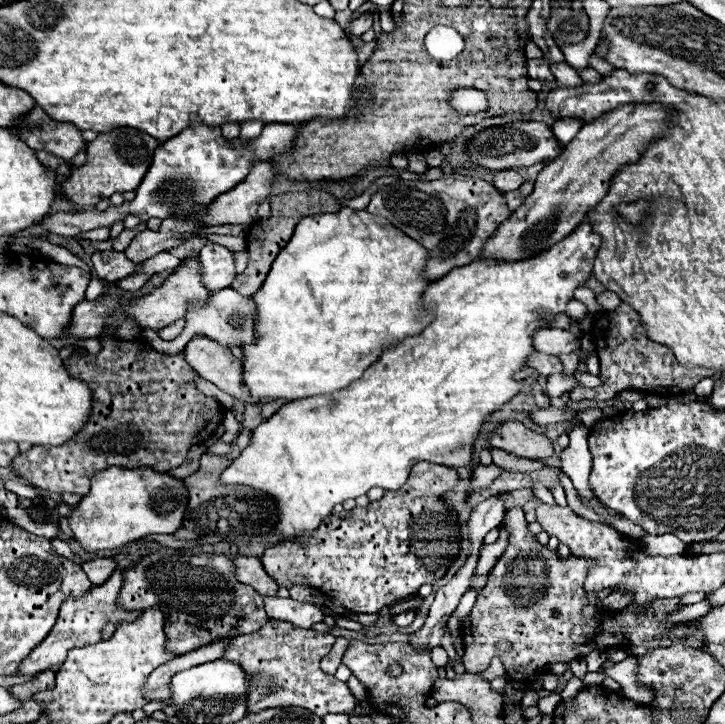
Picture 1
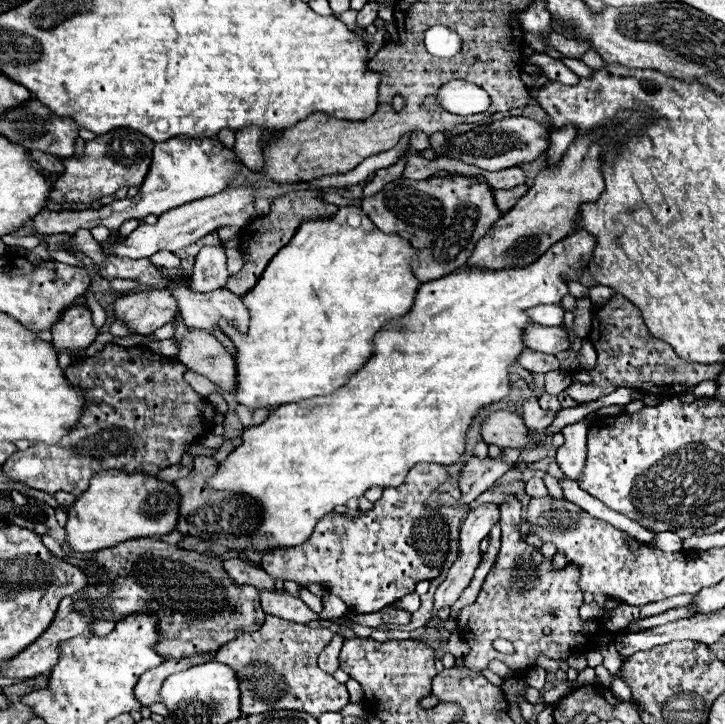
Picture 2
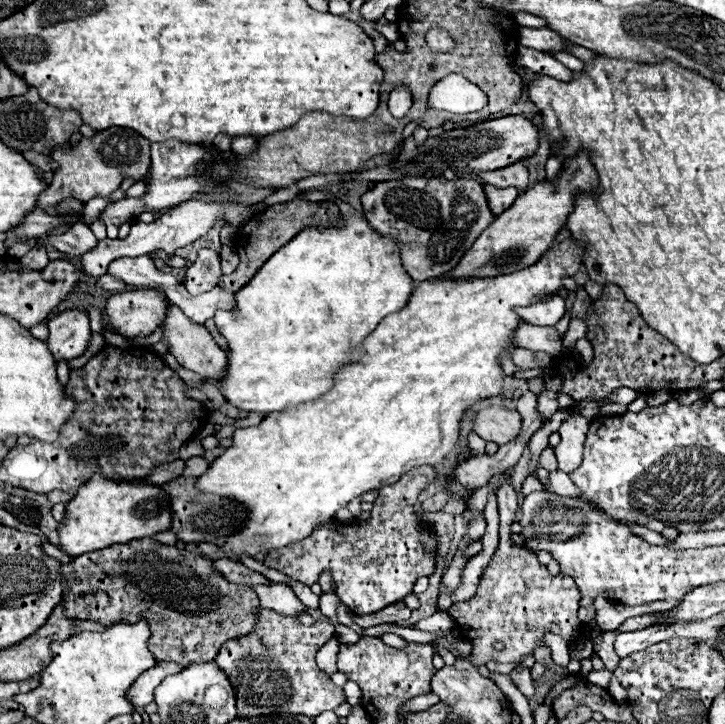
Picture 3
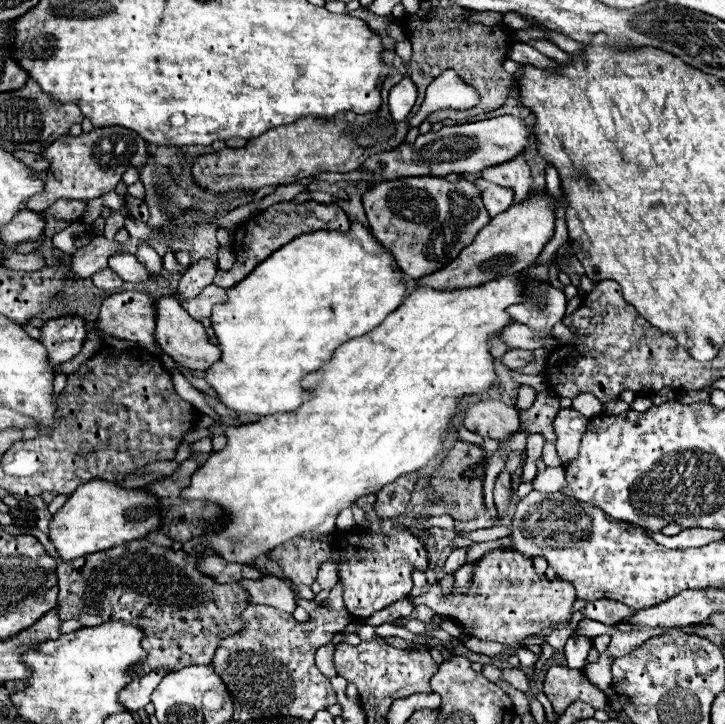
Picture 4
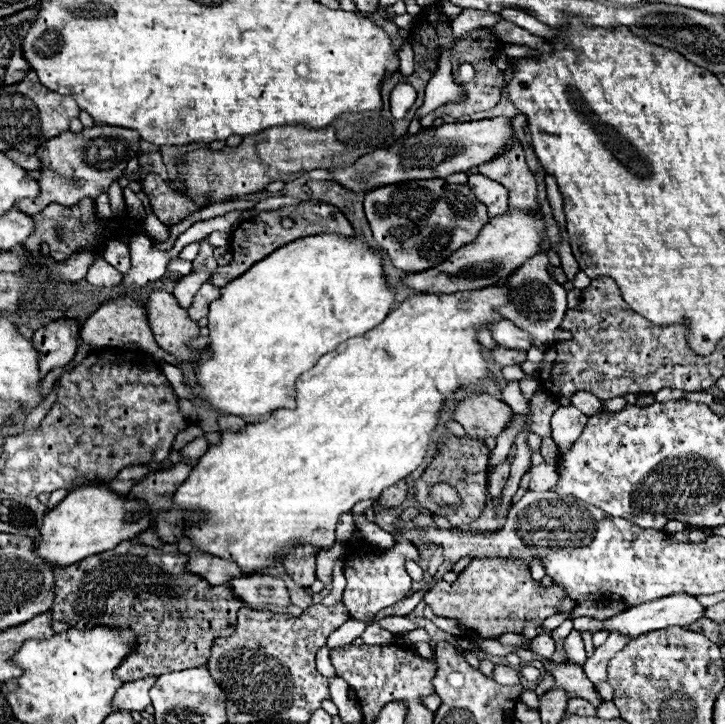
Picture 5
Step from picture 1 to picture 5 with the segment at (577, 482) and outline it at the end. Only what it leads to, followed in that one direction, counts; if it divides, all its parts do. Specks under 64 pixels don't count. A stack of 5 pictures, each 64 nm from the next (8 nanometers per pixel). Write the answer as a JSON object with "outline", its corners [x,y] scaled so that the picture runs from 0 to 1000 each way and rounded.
{"outline":[[[772,561],[761,575],[761,605],[772,624],[783,624],[800,605],[808,575],[792,561]]]}

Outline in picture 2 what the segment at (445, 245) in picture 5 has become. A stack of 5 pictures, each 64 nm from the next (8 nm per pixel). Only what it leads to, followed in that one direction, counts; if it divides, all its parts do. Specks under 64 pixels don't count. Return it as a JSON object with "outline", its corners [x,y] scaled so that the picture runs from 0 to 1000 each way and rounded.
{"outline":[[[646,243],[566,249],[552,246],[532,254],[521,268],[499,279],[499,290],[532,323],[549,323],[577,343],[577,359],[568,373],[579,390],[604,387],[640,367],[659,331],[692,301],[679,260],[670,251]]]}

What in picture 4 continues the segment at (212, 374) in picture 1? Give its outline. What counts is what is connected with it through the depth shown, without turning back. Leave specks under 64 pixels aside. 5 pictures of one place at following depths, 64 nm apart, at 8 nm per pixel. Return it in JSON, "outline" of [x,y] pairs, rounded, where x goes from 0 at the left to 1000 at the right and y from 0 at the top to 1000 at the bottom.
{"outline":[[[223,409],[223,412],[215,414],[215,423],[218,423],[215,472],[248,506],[262,508],[262,511],[273,511],[273,514],[284,514],[292,503],[298,503],[303,497],[303,481],[290,475],[290,470],[284,464],[284,453],[276,445],[265,442],[259,436],[259,431],[254,431],[254,425],[248,425],[246,414],[240,414],[237,409]]]}

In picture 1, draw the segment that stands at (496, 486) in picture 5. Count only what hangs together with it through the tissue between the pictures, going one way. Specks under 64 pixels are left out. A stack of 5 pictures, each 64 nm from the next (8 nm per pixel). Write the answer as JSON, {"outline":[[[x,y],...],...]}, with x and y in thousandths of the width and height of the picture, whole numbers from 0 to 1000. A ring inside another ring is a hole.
{"outline":[[[714,699],[706,702],[703,707],[698,707],[695,721],[698,721],[698,729],[703,735],[701,760],[684,776],[681,787],[673,796],[670,812],[659,818],[659,826],[657,826],[651,845],[637,859],[637,881],[640,881],[640,895],[643,895],[640,923],[646,928],[651,928],[651,931],[668,928],[676,920],[676,912],[681,906],[690,906],[690,912],[698,923],[701,939],[731,945],[734,942],[731,934],[745,931],[745,925],[750,925],[756,917],[786,914],[792,909],[806,909],[814,901],[833,901],[833,898],[847,895],[847,892],[863,895],[866,906],[891,906],[894,901],[899,901],[905,895],[919,895],[919,892],[930,892],[930,890],[943,890],[943,892],[954,892],[954,895],[974,892],[968,873],[954,873],[954,876],[935,881],[935,884],[927,884],[927,881],[913,881],[910,887],[905,884],[905,878],[916,876],[916,870],[924,870],[927,865],[932,865],[930,859],[921,859],[919,851],[924,851],[927,845],[932,845],[943,837],[943,834],[938,834],[938,826],[899,829],[894,834],[869,834],[869,837],[863,837],[861,843],[852,843],[852,845],[836,843],[836,859],[830,859],[828,848],[808,854],[803,848],[803,840],[811,837],[806,804],[808,804],[808,796],[814,790],[811,785],[817,785],[819,776],[797,771],[792,765],[786,765],[778,776],[772,776],[770,760],[759,760],[756,754],[745,751],[739,738],[734,738],[728,732],[728,721],[723,715],[723,707]],[[690,887],[703,887],[706,895],[701,901],[692,901],[692,898],[684,895]]]}

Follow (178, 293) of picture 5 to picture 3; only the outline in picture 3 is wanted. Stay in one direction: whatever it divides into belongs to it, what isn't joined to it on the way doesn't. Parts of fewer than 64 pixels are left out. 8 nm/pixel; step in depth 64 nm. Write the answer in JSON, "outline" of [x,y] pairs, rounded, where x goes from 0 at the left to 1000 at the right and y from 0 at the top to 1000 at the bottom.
{"outline":[[[276,345],[273,356],[257,376],[254,395],[262,406],[276,406],[301,395],[306,381],[303,373],[303,351],[295,345]]]}

